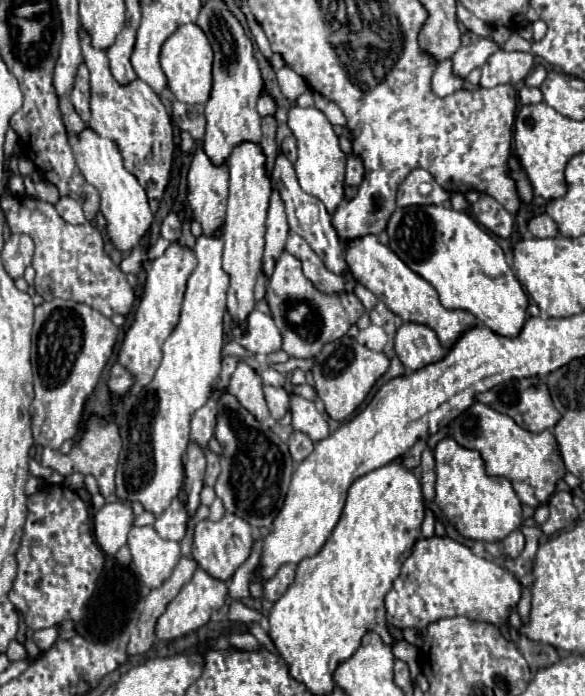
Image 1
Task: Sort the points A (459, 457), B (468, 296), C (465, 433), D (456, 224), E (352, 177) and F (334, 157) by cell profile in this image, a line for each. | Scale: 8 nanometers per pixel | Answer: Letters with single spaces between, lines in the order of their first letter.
A
B D
C
E
F

